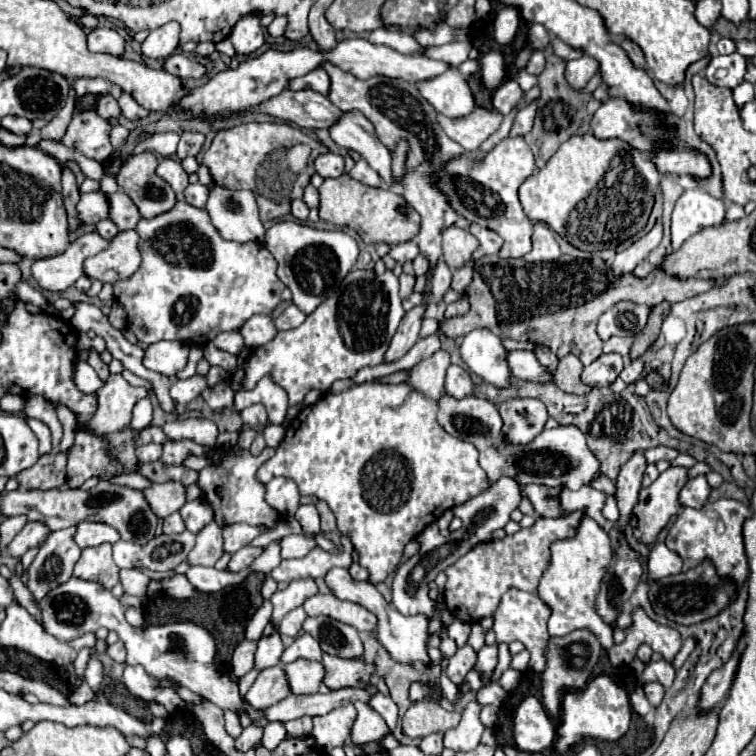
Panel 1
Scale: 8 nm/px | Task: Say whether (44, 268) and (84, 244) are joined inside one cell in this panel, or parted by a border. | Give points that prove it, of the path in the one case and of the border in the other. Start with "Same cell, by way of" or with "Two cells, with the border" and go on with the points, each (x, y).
Same cell, by way of (66, 262)

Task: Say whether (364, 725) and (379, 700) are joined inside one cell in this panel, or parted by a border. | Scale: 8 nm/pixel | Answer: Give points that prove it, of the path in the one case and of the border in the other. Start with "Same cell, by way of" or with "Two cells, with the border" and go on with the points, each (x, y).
Two cells, with the border (368, 702), (387, 722), (387, 727), (389, 727), (391, 733)

